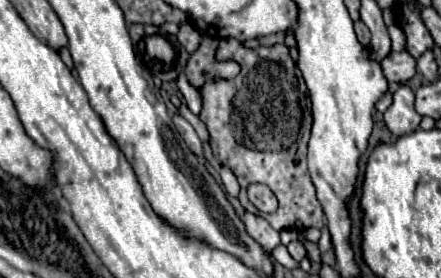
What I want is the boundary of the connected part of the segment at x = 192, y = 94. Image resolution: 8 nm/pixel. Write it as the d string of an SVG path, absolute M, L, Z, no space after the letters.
M180 73L178 75L178 79L176 79L176 83L178 83L178 89L182 91L182 95L184 95L184 99L186 99L186 105L188 105L188 109L194 113L194 115L198 115L202 109L202 103L200 103L200 95L199 90L194 89L190 83L186 83L186 77Z

